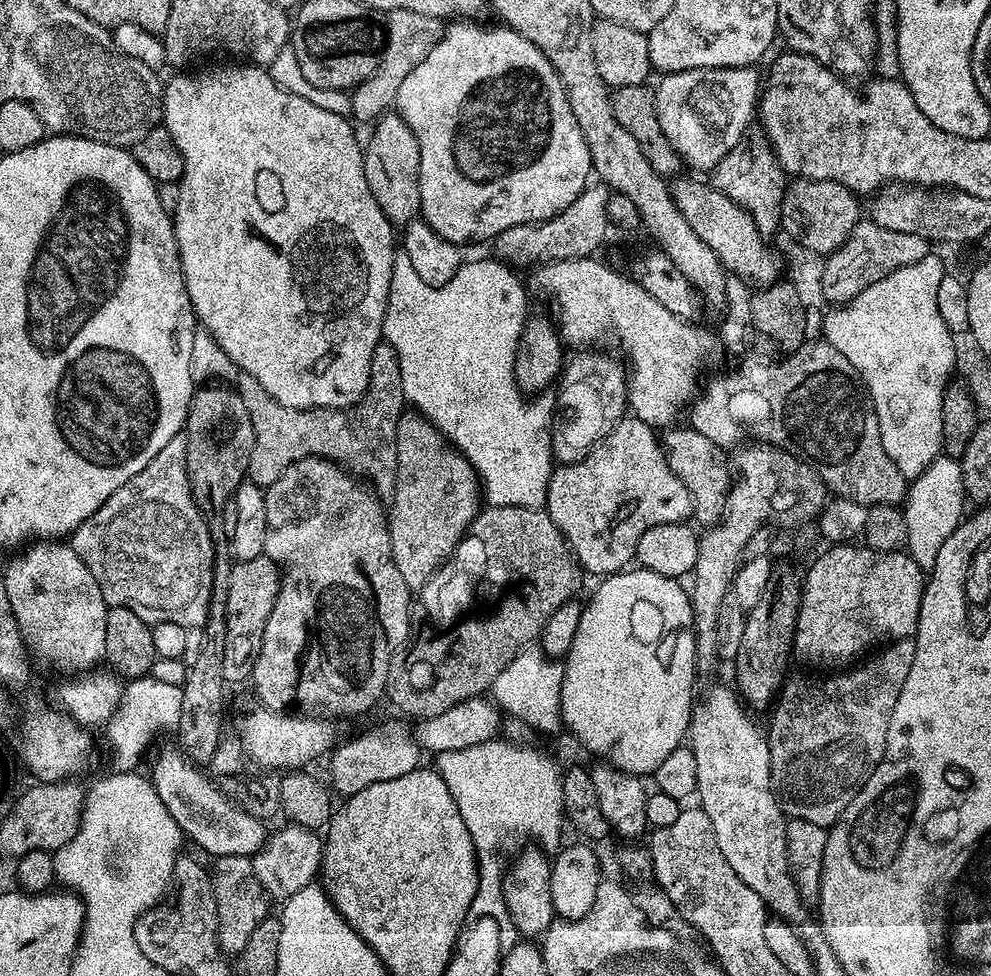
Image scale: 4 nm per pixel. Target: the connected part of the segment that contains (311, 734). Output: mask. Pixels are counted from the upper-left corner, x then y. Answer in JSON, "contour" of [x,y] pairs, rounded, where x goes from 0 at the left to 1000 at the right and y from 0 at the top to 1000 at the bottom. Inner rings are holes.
{"contour":[[[258,723],[242,738],[240,757],[249,778],[266,787],[287,787],[283,789],[307,789],[314,779],[330,772],[336,765],[334,737],[322,738],[319,732],[298,732],[273,730],[265,723]]]}

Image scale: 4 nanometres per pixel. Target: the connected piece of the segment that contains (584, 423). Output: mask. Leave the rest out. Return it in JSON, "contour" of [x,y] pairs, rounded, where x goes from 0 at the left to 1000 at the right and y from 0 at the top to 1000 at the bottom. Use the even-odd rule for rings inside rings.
{"contour":[[[589,359],[568,374],[563,389],[563,414],[577,426],[564,427],[557,444],[557,465],[566,476],[578,475],[597,463],[600,455],[630,429],[634,418],[634,387],[629,372],[608,365],[605,359]]]}

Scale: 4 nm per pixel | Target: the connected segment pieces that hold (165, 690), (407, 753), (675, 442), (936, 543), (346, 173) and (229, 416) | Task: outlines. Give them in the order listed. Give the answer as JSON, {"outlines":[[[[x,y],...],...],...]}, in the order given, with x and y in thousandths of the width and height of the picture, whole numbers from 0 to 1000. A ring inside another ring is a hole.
{"outlines":[[[[152,691],[141,693],[126,702],[120,723],[105,748],[111,756],[114,788],[122,791],[136,790],[157,750],[179,745],[184,725],[184,709],[183,703],[157,697]]],[[[387,742],[384,746],[375,746],[348,762],[340,761],[334,767],[335,780],[331,783],[331,791],[335,794],[333,807],[336,813],[350,818],[361,814],[361,809],[369,809],[369,805],[377,805],[377,801],[394,801],[394,797],[406,797],[406,793],[414,793],[425,786],[426,767],[421,755],[416,754],[408,746],[400,742]]],[[[678,436],[669,444],[668,458],[676,482],[692,498],[698,511],[698,529],[706,539],[717,539],[727,534],[735,513],[735,502],[741,491],[736,472],[727,456],[716,453],[712,445],[704,445],[697,436]],[[731,467],[732,471],[731,471]],[[706,536],[706,537],[705,537]]],[[[950,465],[941,470],[938,477],[917,495],[916,506],[910,520],[914,531],[914,564],[933,586],[940,585],[947,564],[954,557],[955,551],[961,549],[973,531],[974,508],[969,474],[964,468],[956,465]]],[[[249,64],[230,65],[234,66],[228,67],[227,70],[210,70],[207,74],[187,73],[185,76],[178,76],[174,83],[169,83],[165,86],[165,121],[163,129],[172,137],[172,141],[176,141],[176,150],[180,150],[186,167],[186,181],[181,186],[183,198],[180,202],[179,215],[174,221],[174,234],[178,237],[182,272],[188,289],[188,297],[192,301],[194,319],[197,320],[199,329],[214,343],[216,350],[220,350],[220,355],[224,355],[224,359],[228,359],[228,363],[232,363],[232,367],[238,372],[239,378],[242,381],[252,383],[252,387],[260,387],[261,393],[264,394],[264,400],[268,400],[268,404],[272,404],[272,408],[285,412],[285,416],[293,416],[294,418],[345,418],[350,420],[367,407],[367,401],[375,390],[373,387],[373,375],[377,367],[377,359],[385,351],[390,309],[394,301],[394,277],[398,277],[398,264],[402,257],[401,247],[400,250],[396,247],[398,231],[392,226],[390,219],[385,219],[385,211],[381,211],[381,207],[377,207],[377,199],[373,199],[373,191],[369,191],[365,143],[359,140],[358,133],[360,134],[360,132],[352,120],[333,117],[333,113],[325,113],[325,109],[317,109],[317,105],[313,105],[309,100],[305,100],[301,96],[281,88],[281,84],[276,84],[273,73],[267,72],[265,69]]],[[[221,391],[202,395],[190,414],[190,429],[184,445],[188,449],[188,482],[196,514],[207,527],[221,526],[225,516],[238,507],[238,499],[247,495],[252,465],[256,461],[256,436],[237,397]]]]}

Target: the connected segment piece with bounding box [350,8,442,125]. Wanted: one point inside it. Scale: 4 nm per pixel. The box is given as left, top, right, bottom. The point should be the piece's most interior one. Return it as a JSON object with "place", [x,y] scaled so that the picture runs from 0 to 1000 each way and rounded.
{"place":[413,38]}

